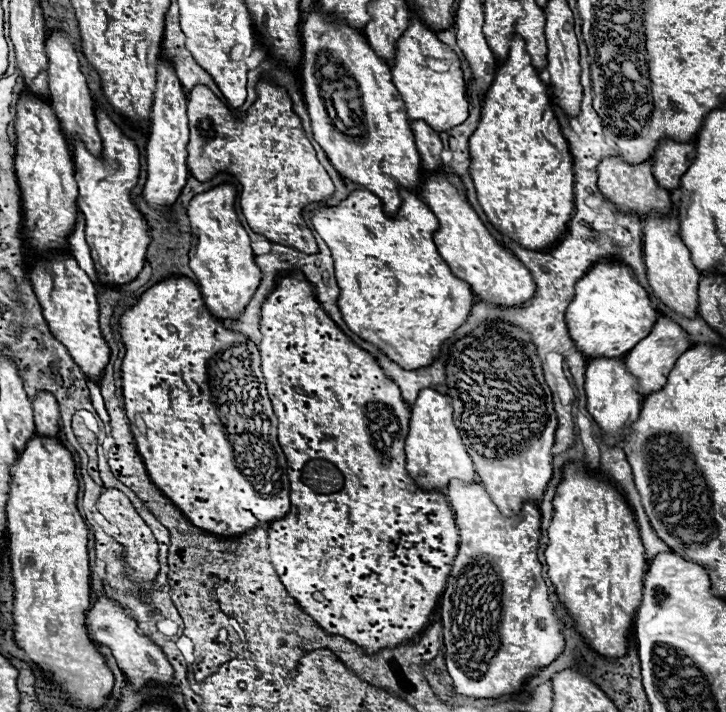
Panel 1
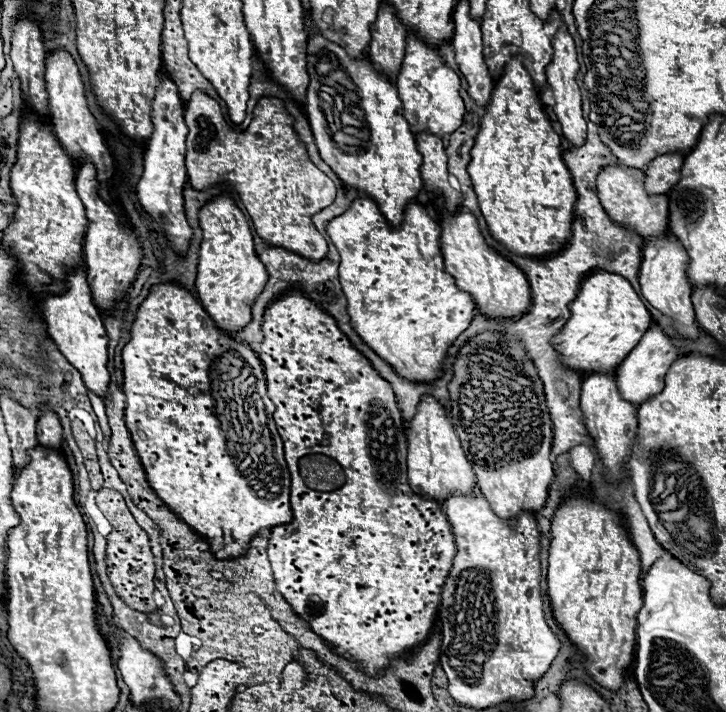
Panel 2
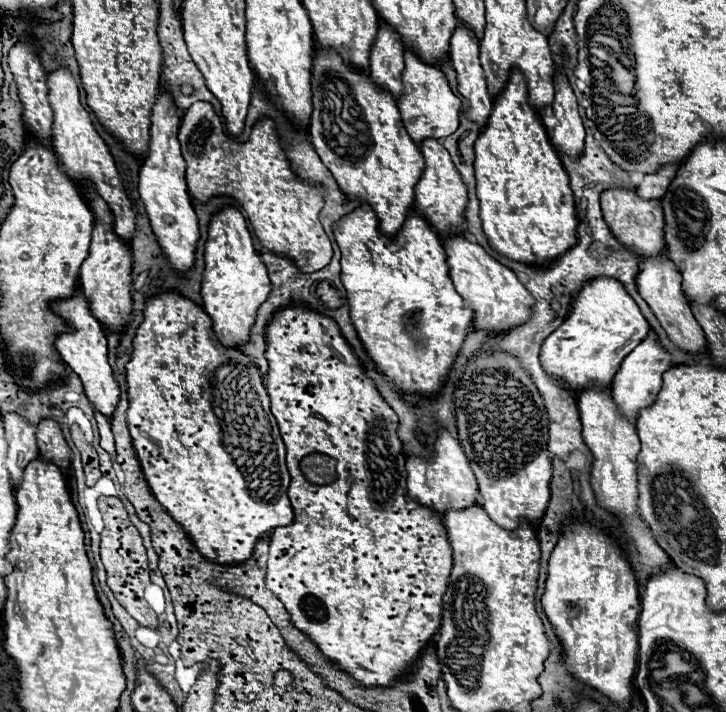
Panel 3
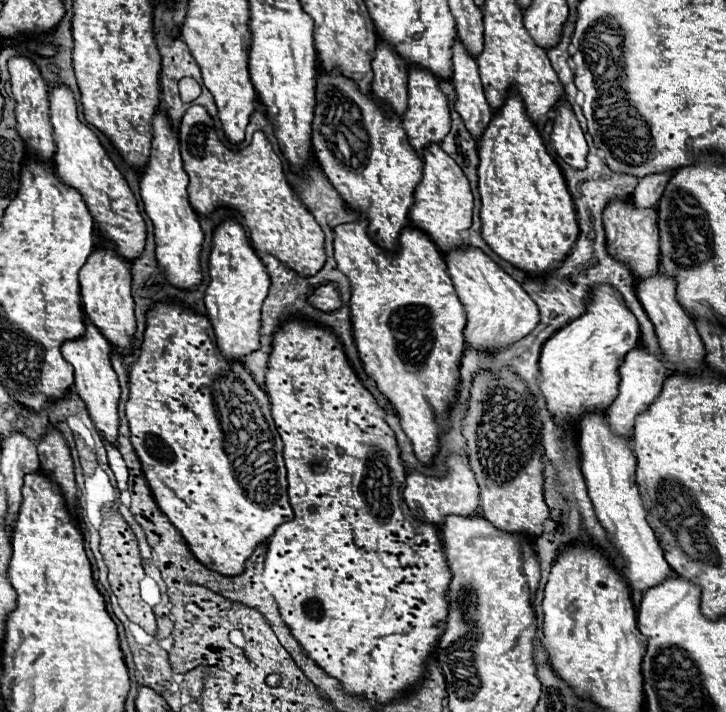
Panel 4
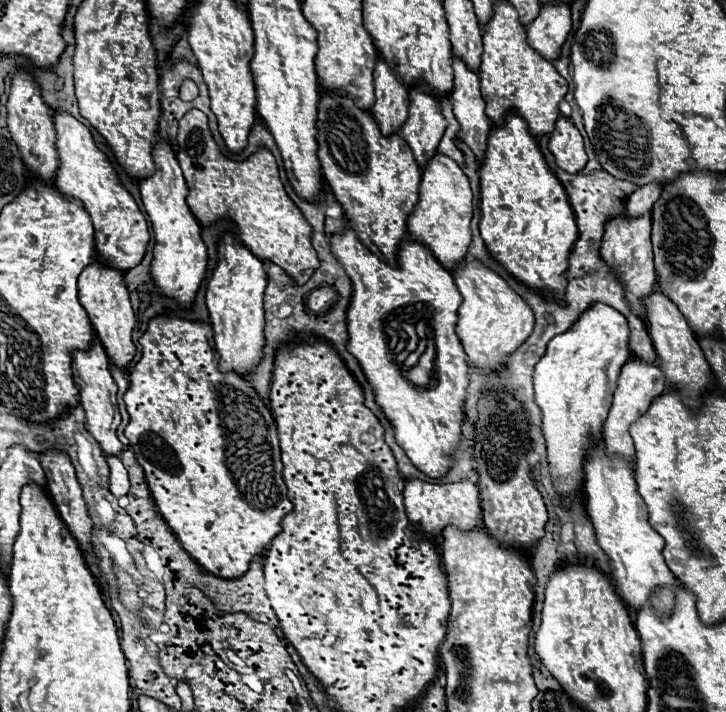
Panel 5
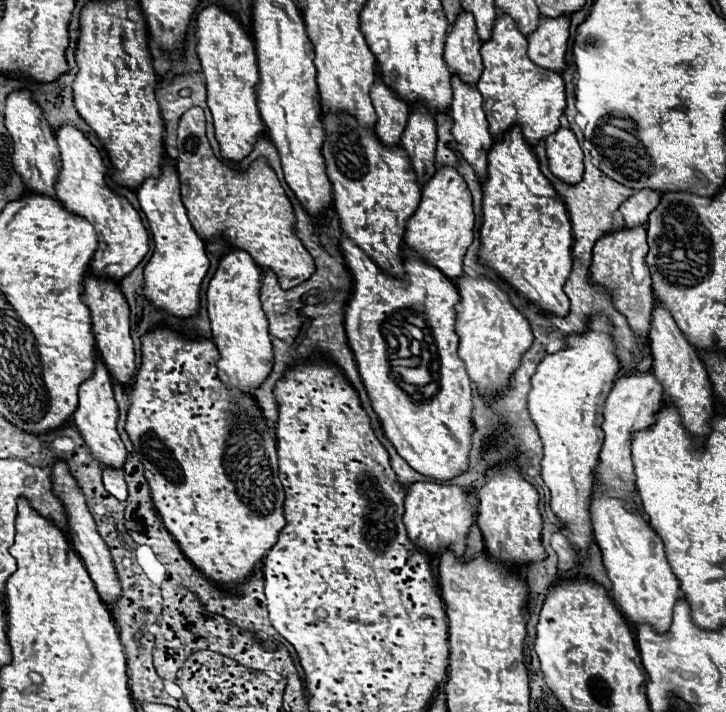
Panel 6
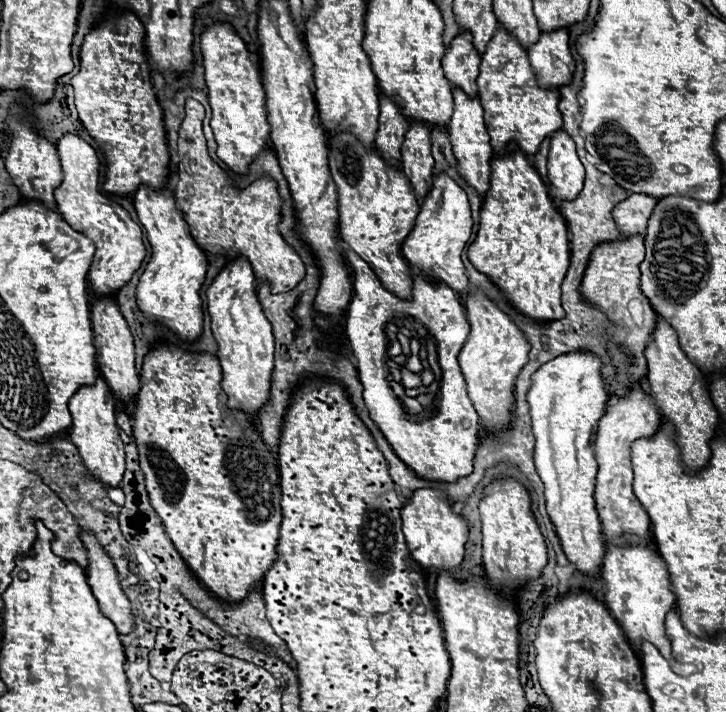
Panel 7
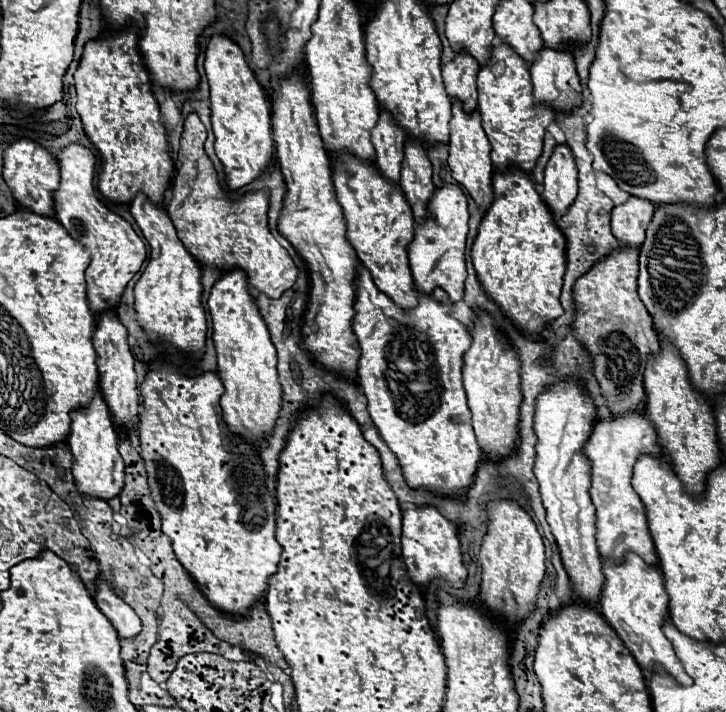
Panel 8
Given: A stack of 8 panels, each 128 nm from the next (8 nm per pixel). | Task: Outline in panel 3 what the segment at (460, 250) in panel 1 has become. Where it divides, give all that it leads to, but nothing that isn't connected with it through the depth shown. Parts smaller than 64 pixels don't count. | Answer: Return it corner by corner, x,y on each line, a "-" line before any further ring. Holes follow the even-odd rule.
452,236
444,240
444,250
448,256
450,278
454,282
454,288
474,310
472,326
476,330
500,334
500,332
510,332
530,320
534,298
518,282
516,274
510,268
496,262
490,254
484,252
480,244
472,244
462,236

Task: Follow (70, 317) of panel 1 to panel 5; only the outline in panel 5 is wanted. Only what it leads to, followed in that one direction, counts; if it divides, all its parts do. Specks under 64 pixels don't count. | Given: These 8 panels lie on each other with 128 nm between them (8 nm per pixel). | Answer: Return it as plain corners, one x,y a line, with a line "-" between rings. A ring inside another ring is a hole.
98,338
92,342
90,350
76,350
72,354
72,366
74,366
74,380
78,382
80,388
80,404
86,412
86,430
94,436
94,440
100,444
102,452
108,456
116,456
124,450
124,444
116,436
116,428
120,424
120,412
118,418
114,418
118,404
116,404
116,382
112,380
110,374
110,360
106,358
106,352

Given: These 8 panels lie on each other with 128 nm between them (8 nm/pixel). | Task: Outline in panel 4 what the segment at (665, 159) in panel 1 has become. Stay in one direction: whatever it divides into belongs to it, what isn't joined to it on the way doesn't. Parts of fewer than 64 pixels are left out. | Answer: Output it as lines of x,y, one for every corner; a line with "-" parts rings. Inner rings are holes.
670,172
662,174
650,174
646,178
640,178
636,190
632,192
632,202
636,208
654,208
658,204
658,198
662,196
666,182
672,178

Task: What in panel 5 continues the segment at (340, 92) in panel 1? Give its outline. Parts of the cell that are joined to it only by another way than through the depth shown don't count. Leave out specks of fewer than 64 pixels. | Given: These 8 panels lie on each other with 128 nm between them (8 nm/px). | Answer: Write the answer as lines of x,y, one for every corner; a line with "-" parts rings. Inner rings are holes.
324,94
318,104
318,158
324,170
324,178
330,184
336,200
344,208
344,218
352,224
352,230
362,244
377,257
386,258
386,262
396,264
396,254
400,242
406,234
406,218
418,204
418,186
420,186
420,168
414,162
412,150
400,138
400,134
382,136
372,114
358,110
350,98
344,94

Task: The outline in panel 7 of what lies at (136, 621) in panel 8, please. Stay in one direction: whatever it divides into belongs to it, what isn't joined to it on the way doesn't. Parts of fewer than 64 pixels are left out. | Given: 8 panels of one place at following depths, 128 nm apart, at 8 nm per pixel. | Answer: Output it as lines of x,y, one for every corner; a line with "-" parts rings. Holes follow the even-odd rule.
80,532
80,538
88,550
88,584
100,604
100,610
116,624
120,634
130,634
134,630
134,616
130,612
130,602
124,596
114,564
104,554
102,546
98,546
92,534

